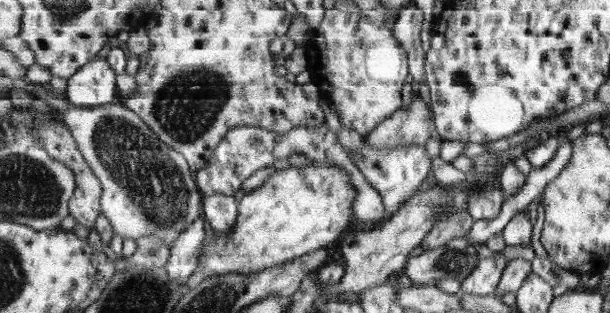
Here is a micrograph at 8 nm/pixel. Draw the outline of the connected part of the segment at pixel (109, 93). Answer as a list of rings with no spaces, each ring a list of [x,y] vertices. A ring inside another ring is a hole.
[[[107,59],[95,60],[85,65],[67,81],[66,97],[81,107],[117,103],[121,101],[118,91],[118,75]]]

